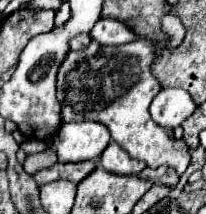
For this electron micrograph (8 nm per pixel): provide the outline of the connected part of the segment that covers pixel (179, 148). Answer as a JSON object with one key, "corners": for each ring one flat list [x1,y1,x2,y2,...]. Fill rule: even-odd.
{"corners":[[137,40,123,46,99,46,97,42,91,42,83,52,69,54,57,74,57,98,63,106,61,120,101,122,129,156,145,162,149,168,165,164,177,174,183,174,189,166,189,148,183,140,173,138,173,130,155,124,149,114,149,104,161,90,159,82,149,72,153,58,155,48,149,40]]}

